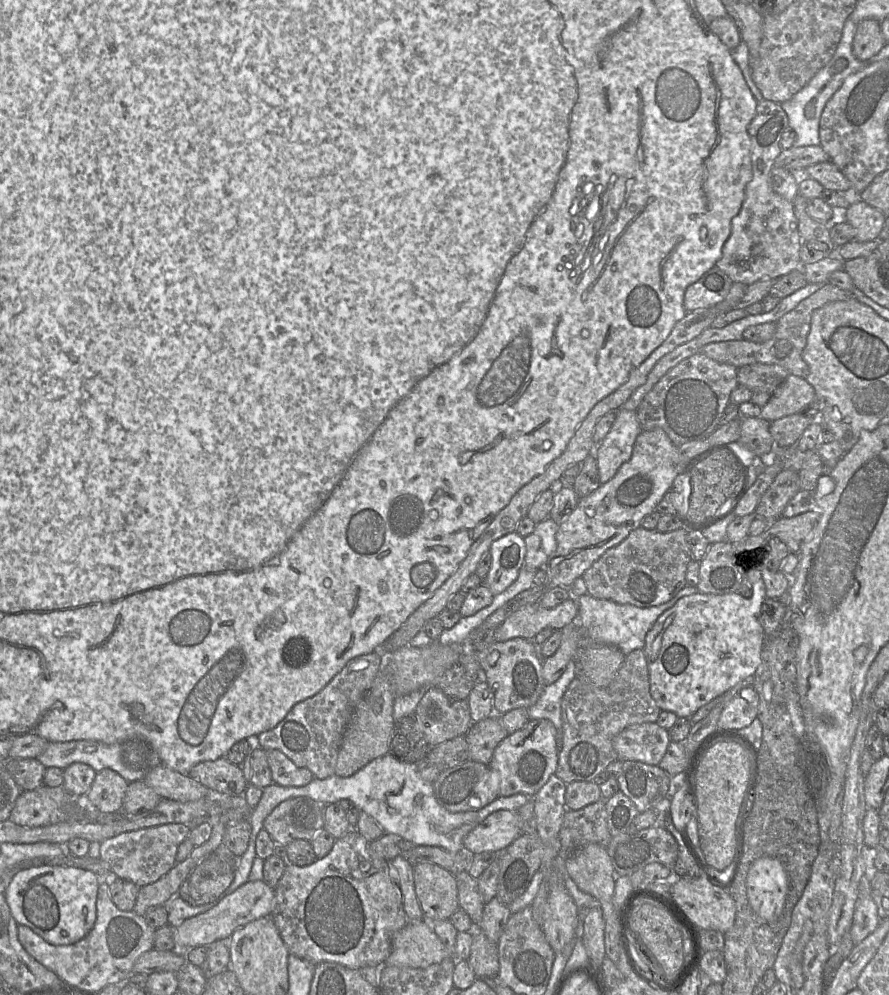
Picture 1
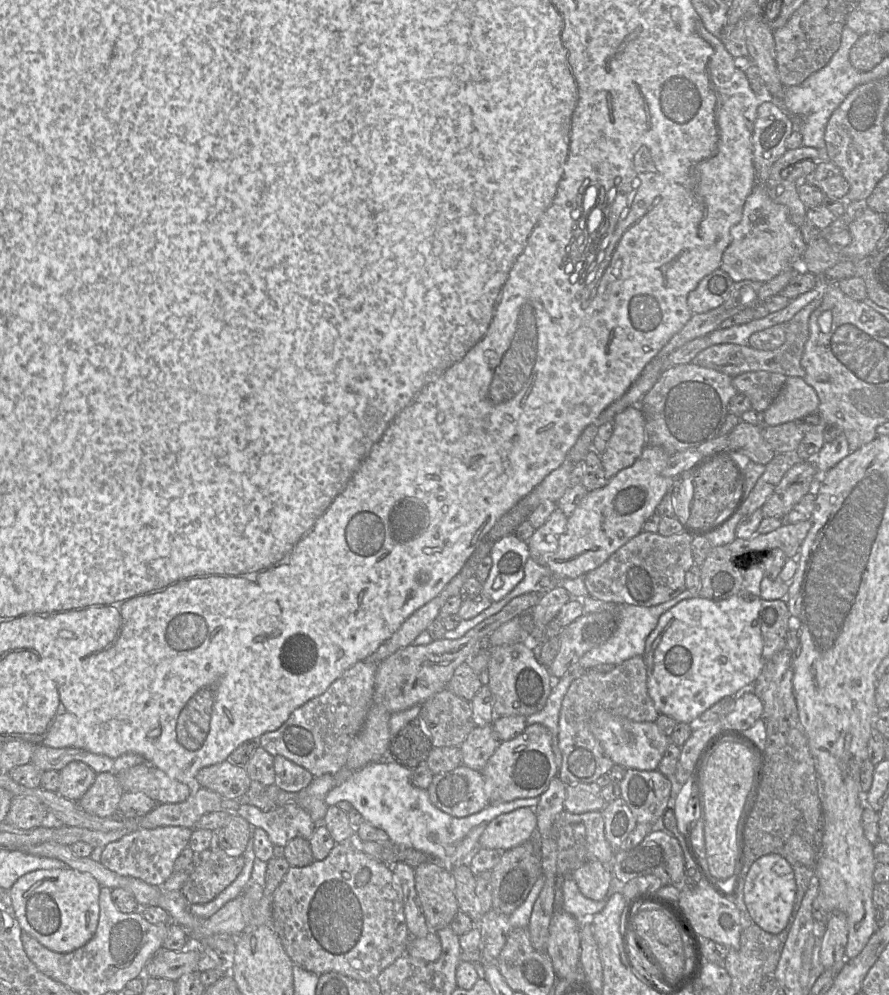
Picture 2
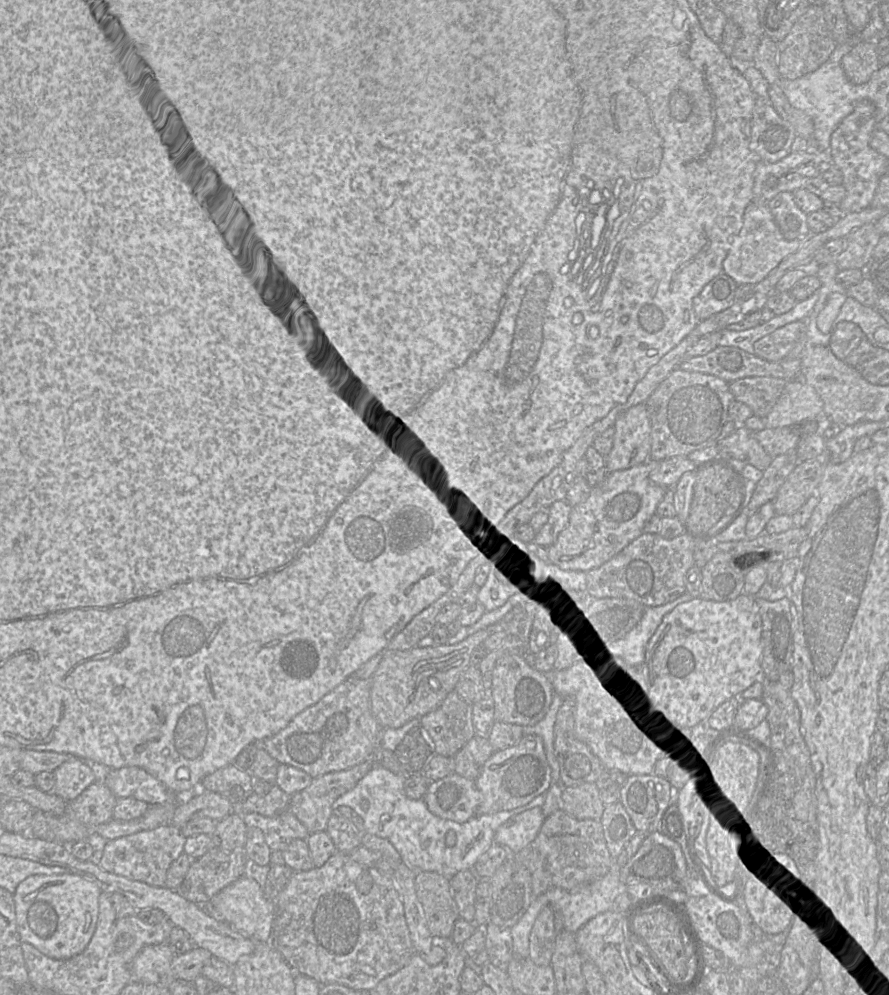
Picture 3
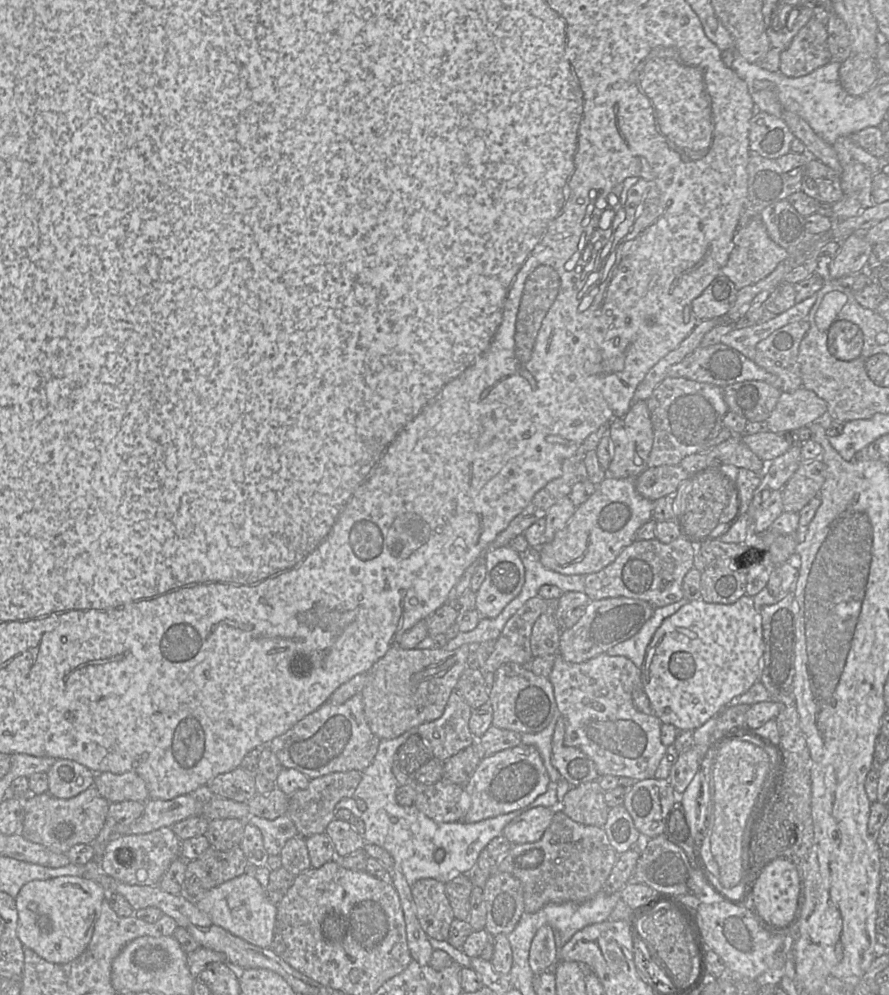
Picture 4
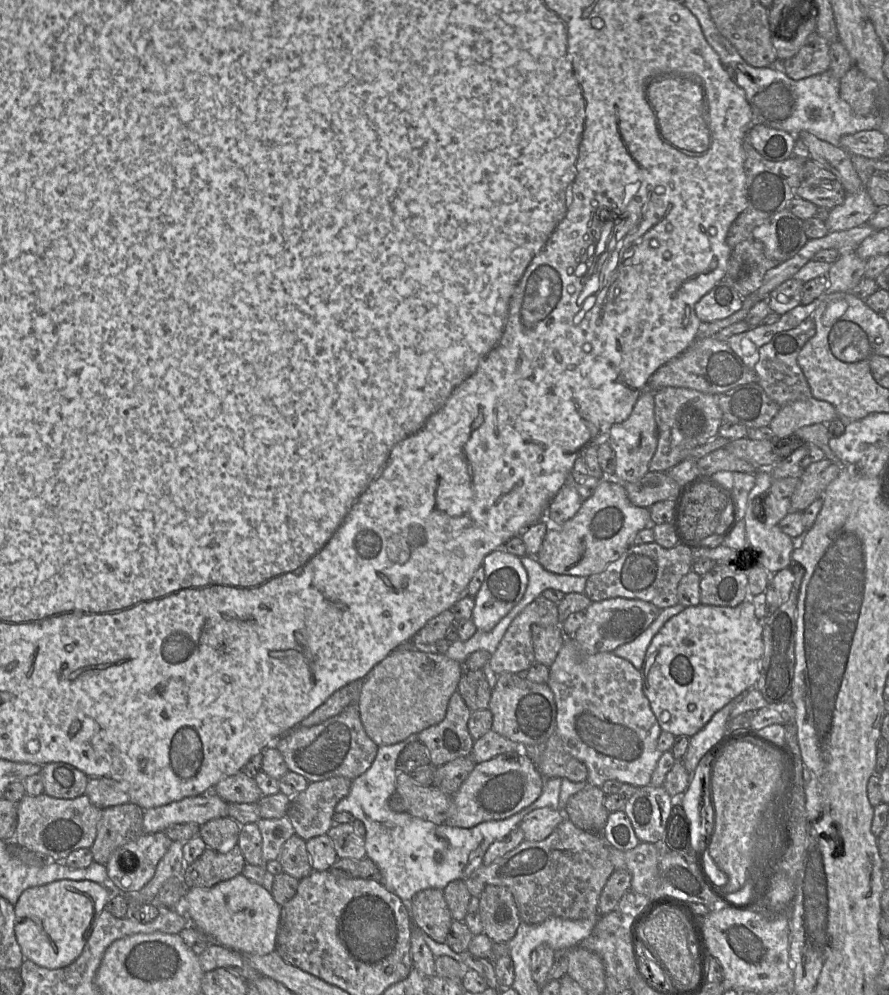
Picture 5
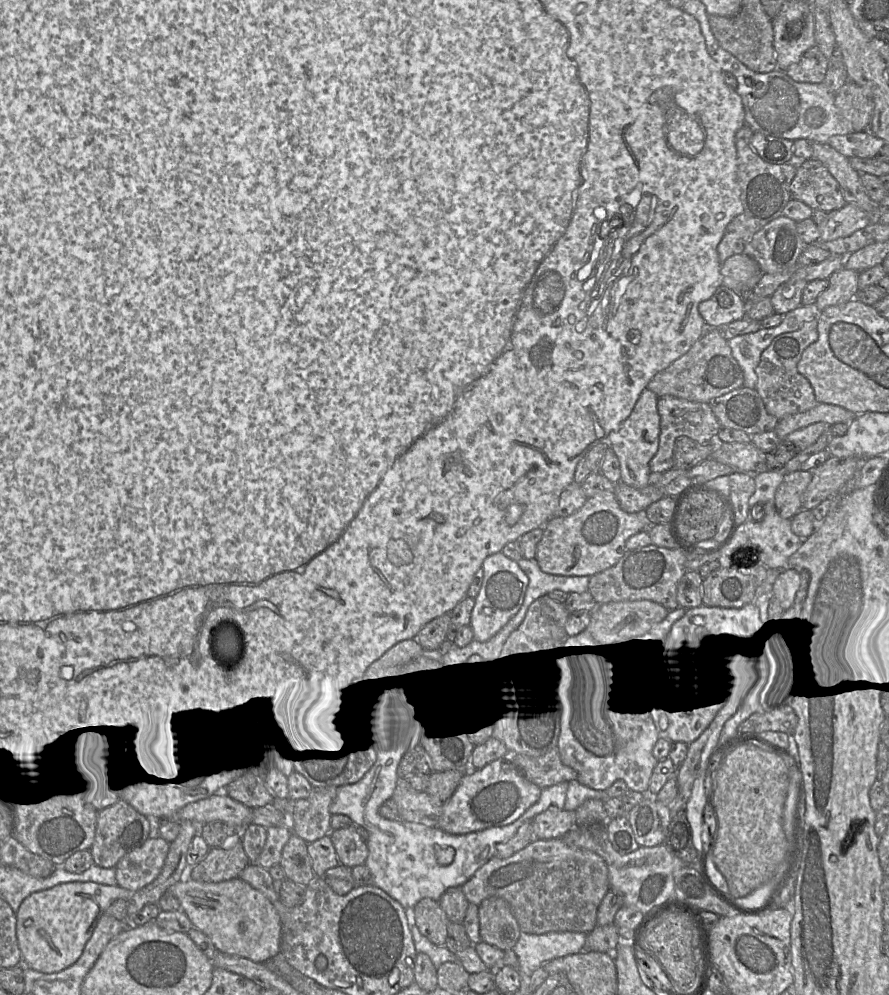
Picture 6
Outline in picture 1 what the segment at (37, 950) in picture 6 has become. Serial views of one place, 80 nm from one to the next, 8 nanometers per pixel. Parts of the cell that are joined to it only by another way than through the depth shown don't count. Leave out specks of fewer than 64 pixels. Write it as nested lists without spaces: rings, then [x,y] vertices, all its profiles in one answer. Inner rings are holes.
[[[32,865],[19,870],[11,878],[4,895],[18,925],[29,927],[52,945],[70,945],[84,938],[95,924],[101,882],[101,878],[84,869]]]

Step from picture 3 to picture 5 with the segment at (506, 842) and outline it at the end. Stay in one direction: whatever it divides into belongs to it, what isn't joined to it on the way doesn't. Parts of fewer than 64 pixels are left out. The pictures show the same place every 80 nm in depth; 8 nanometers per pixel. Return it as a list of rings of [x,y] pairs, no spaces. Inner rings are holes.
[[[544,807],[528,813],[518,828],[523,831],[524,840],[542,841],[546,839],[565,818],[566,816],[562,811]]]

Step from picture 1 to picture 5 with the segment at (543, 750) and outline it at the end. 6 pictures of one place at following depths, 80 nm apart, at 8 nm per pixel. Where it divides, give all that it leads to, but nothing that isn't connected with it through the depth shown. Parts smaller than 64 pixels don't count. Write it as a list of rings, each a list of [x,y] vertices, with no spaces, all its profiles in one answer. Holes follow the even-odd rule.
[[[523,750],[500,754],[476,764],[472,772],[451,797],[446,825],[472,828],[486,821],[503,820],[535,802],[542,793],[545,779]]]

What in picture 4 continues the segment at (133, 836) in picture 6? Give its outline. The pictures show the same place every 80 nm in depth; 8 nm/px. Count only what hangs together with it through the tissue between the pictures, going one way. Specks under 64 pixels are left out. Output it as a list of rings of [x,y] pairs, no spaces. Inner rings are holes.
[[[137,801],[110,803],[104,826],[92,843],[94,859],[101,864],[107,844],[111,840],[123,836],[127,827],[142,815],[144,807],[144,802]]]

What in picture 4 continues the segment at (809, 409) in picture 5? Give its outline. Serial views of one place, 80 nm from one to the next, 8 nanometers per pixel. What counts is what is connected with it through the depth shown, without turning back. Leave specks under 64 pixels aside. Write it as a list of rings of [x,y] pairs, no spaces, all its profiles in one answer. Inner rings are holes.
[[[801,387],[793,392],[782,392],[766,422],[769,431],[784,434],[819,422],[827,415],[827,403],[813,391]]]

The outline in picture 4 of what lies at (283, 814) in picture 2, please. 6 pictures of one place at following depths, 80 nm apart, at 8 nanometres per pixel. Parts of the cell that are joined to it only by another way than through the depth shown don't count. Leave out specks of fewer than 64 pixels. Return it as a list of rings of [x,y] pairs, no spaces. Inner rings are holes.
[[[287,814],[274,820],[252,815],[246,822],[258,827],[261,831],[265,850],[270,856],[280,855],[286,842],[298,836],[296,826]]]

